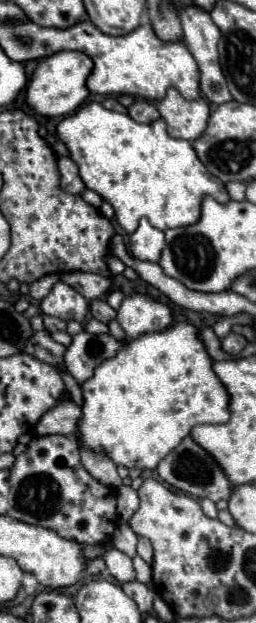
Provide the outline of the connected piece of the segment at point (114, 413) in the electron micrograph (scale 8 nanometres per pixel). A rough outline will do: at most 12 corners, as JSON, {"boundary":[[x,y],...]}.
{"boundary":[[187,321],[83,383],[79,443],[155,469],[229,393]]}

